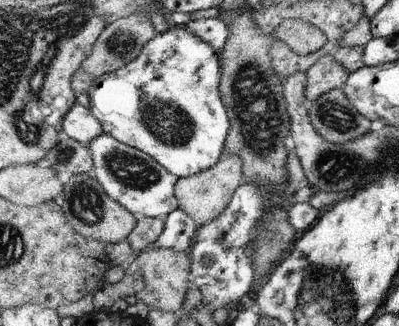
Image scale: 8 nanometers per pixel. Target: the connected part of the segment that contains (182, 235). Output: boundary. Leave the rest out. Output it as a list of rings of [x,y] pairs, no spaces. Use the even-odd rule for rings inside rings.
[[[180,209],[170,212],[164,221],[164,230],[152,245],[177,252],[190,250],[196,238],[197,223]]]

